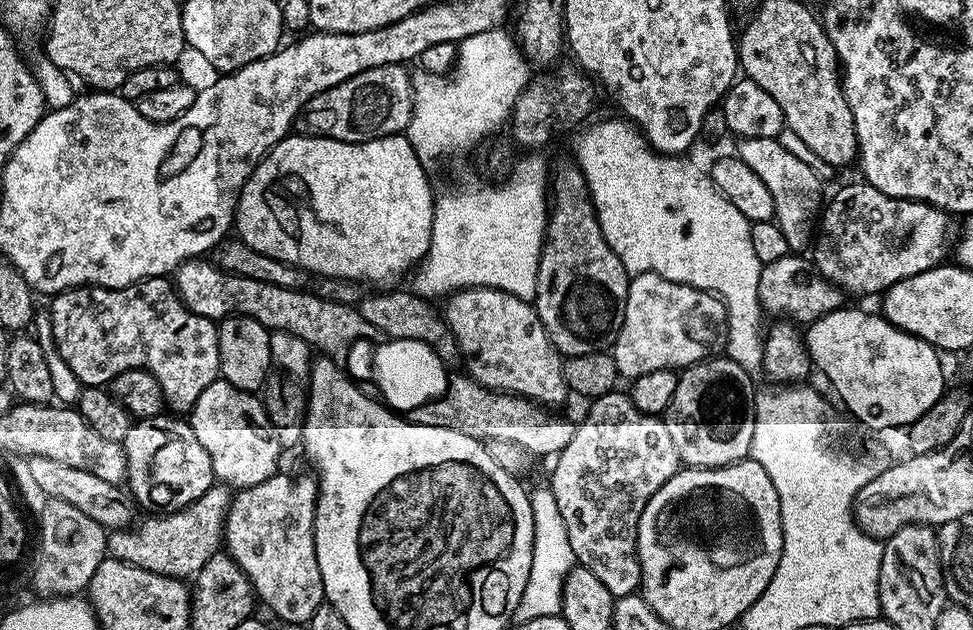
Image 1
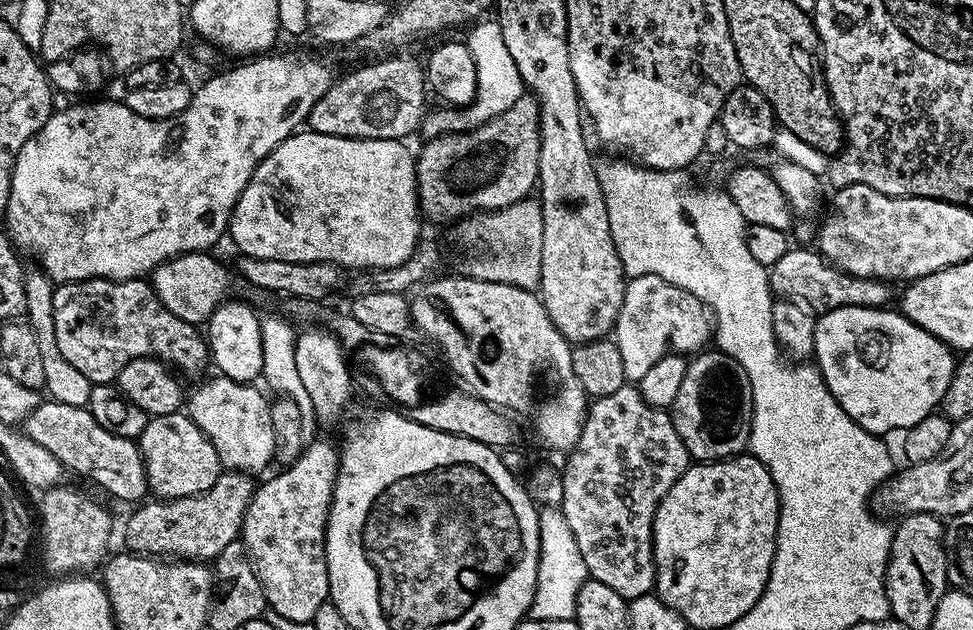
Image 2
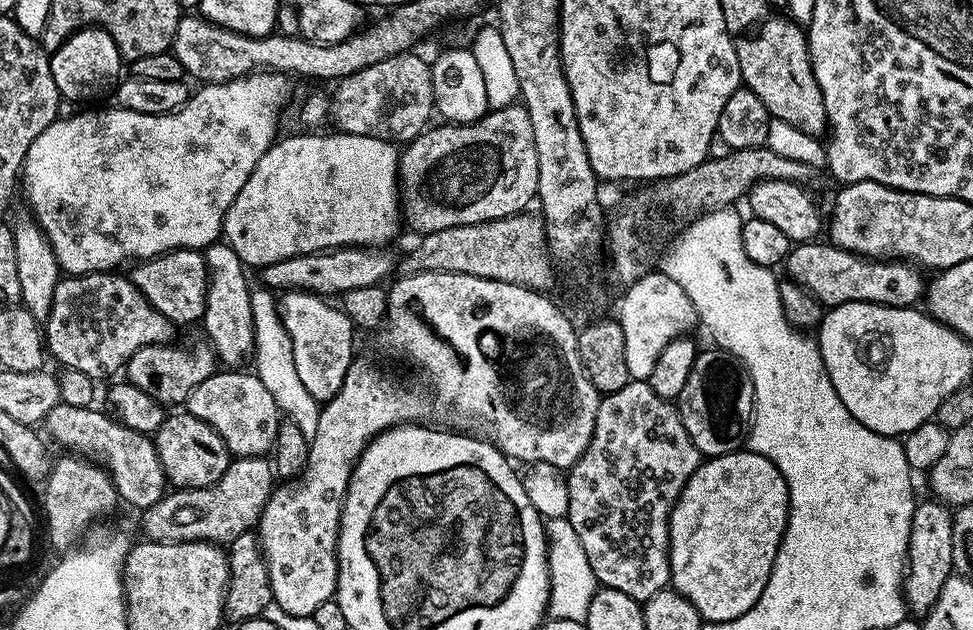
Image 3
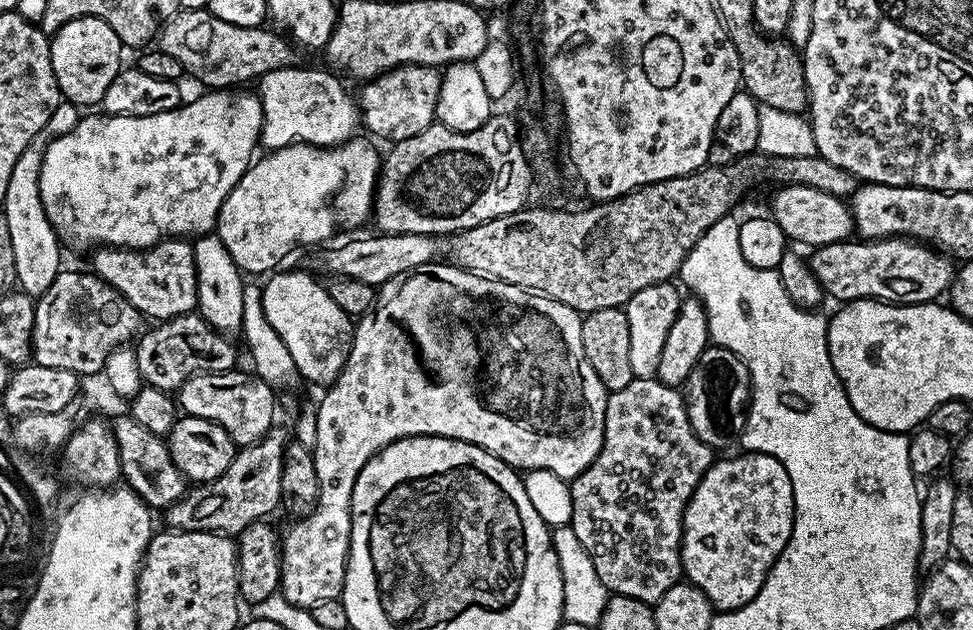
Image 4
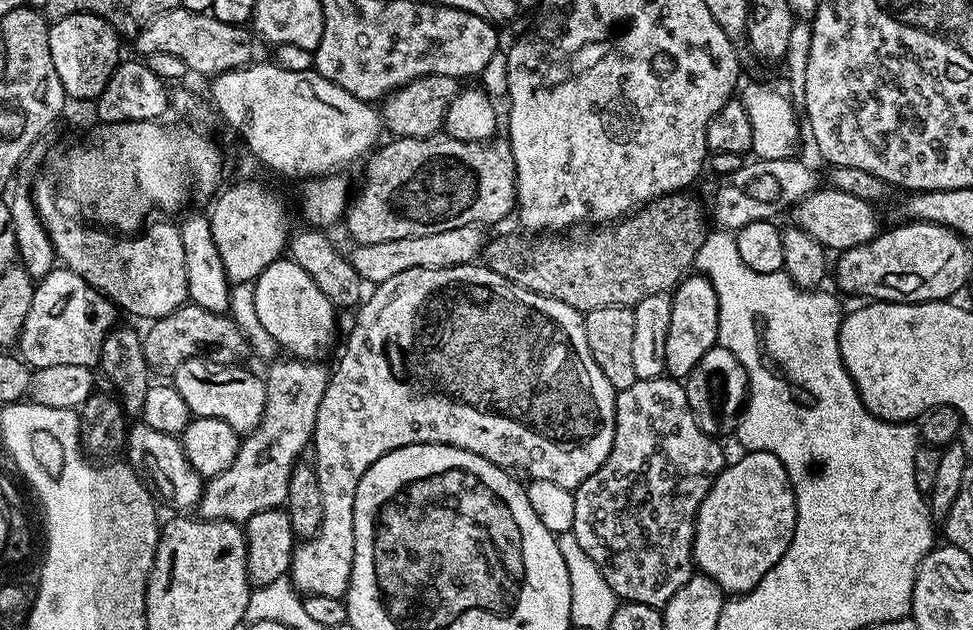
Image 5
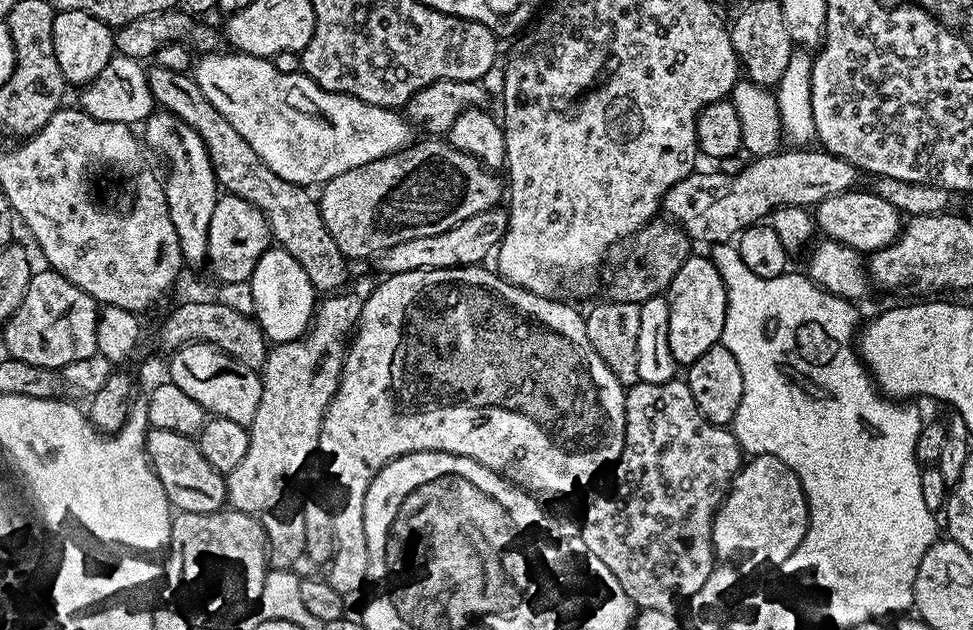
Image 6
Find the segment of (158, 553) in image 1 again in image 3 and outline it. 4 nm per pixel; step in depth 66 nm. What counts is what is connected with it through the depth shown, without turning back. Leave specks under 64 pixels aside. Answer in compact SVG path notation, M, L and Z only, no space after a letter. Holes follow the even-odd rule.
M241 456L229 463L218 482L205 488L169 491L154 506L143 509L143 535L158 542L207 540L209 544L227 546L238 534L255 529L273 487L274 469L264 456Z

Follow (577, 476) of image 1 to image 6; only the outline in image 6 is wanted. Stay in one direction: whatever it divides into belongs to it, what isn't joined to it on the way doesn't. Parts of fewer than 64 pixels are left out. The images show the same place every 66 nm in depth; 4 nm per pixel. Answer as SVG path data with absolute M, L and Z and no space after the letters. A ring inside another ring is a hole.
M677 378L670 382L658 382L657 384L633 384L624 393L624 405L626 406L626 430L624 431L622 454L607 473L608 481L605 484L597 483L587 493L587 495L589 494L588 501L585 502L584 512L582 508L582 515L578 520L578 536L579 539L586 542L588 552L594 554L594 558L599 558L610 569L610 574L614 574L614 578L618 578L618 586L622 586L622 590L626 590L626 594L637 609L649 608L650 610L672 612L688 601L694 594L694 590L699 590L702 582L706 582L706 578L710 578L714 567L712 523L716 517L716 511L720 509L720 503L724 501L724 495L728 493L728 487L732 484L736 473L740 471L742 447L736 440L736 435L733 434L731 427L715 424L704 417L702 410L698 410L698 406L694 402L694 394L690 394L690 386L683 379Z

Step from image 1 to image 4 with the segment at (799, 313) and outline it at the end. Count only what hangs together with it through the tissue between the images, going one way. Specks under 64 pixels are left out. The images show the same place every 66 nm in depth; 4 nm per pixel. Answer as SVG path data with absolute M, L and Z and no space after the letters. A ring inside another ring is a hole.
M903 236L887 240L852 239L821 244L810 256L814 278L836 302L878 300L886 304L931 304L951 289L954 264L945 253Z

